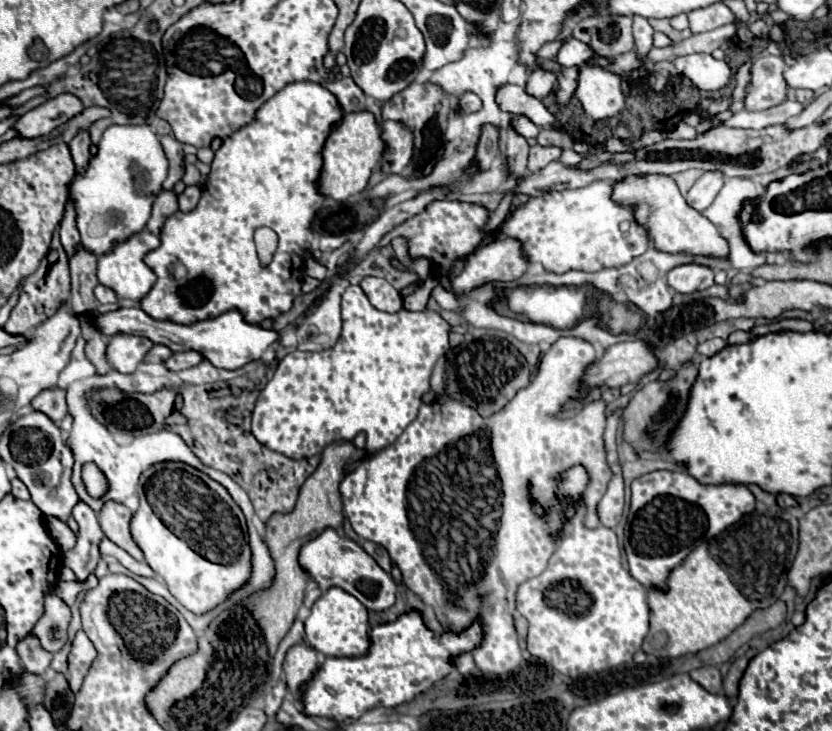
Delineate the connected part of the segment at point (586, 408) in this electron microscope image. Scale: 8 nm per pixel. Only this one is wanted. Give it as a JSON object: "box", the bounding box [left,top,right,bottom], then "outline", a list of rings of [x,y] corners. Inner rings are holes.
{"box":[340,337,612,677],"outline":[[[562,337],[562,339],[558,339],[542,355],[540,367],[538,367],[538,375],[534,377],[534,381],[526,389],[520,389],[516,393],[516,397],[512,401],[508,401],[498,413],[494,413],[490,417],[480,417],[476,409],[472,409],[472,407],[468,407],[468,405],[464,405],[460,401],[454,401],[454,399],[446,397],[446,391],[444,391],[444,359],[440,359],[440,363],[438,363],[438,367],[434,369],[434,375],[432,375],[432,389],[436,393],[434,401],[432,403],[424,403],[420,407],[418,417],[404,429],[404,433],[396,439],[394,445],[382,449],[382,453],[376,453],[372,459],[362,461],[354,471],[346,473],[346,477],[340,483],[340,495],[342,495],[342,503],[344,503],[344,513],[346,513],[352,529],[362,539],[386,547],[386,551],[390,553],[392,561],[400,569],[406,587],[412,593],[416,593],[426,605],[434,607],[436,619],[440,621],[440,625],[446,631],[460,633],[464,629],[468,629],[476,619],[480,619],[480,625],[484,629],[484,635],[482,635],[482,643],[476,649],[472,649],[472,657],[474,657],[474,663],[476,663],[478,671],[482,675],[486,675],[486,677],[502,677],[502,675],[520,671],[522,653],[520,653],[520,645],[518,645],[518,637],[516,637],[516,627],[514,627],[514,617],[512,617],[512,613],[516,609],[516,591],[518,591],[518,585],[524,583],[524,581],[528,581],[530,577],[536,577],[538,573],[542,573],[542,569],[546,569],[546,561],[556,551],[556,547],[558,547],[558,543],[562,539],[562,531],[570,523],[568,519],[562,517],[564,503],[556,495],[556,479],[558,479],[558,475],[564,473],[564,471],[568,471],[574,465],[582,465],[586,469],[586,473],[588,473],[588,485],[586,485],[586,489],[582,493],[582,503],[586,503],[588,513],[594,513],[598,501],[606,493],[608,481],[612,479],[612,469],[610,469],[610,465],[606,461],[606,447],[604,447],[604,437],[602,437],[604,435],[604,427],[606,427],[606,401],[598,399],[594,403],[586,403],[586,405],[580,407],[580,411],[576,415],[572,415],[568,419],[558,419],[558,413],[564,411],[564,403],[568,399],[578,399],[578,401],[584,401],[586,399],[586,389],[582,385],[582,377],[584,377],[586,369],[594,361],[596,361],[596,355],[594,355],[594,347],[590,343],[586,343],[582,339],[574,339],[574,337]],[[534,503],[540,503],[546,509],[546,515],[544,517],[534,511]]]}

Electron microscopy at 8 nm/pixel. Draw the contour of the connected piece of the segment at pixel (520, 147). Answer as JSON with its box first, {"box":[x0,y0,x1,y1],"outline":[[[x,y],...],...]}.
{"box":[502,121,528,177],"outline":[[[512,121],[506,125],[502,133],[502,145],[506,145],[506,157],[510,157],[510,169],[518,173],[518,177],[526,175],[526,161],[528,161],[528,141],[526,137],[518,135],[512,127]]]}

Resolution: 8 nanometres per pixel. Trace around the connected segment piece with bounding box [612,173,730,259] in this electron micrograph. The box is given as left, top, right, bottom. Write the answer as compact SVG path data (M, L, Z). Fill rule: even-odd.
M662 173L626 175L614 183L612 201L632 209L634 221L646 229L654 249L658 251L704 255L704 257L716 257L716 259L726 259L730 253L728 241L718 233L718 229L702 213L698 213L686 203L676 181L670 175L662 175Z

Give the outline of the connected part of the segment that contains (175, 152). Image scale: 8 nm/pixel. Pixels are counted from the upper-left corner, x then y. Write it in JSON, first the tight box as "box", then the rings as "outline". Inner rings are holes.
{"box":[160,137,184,189],"outline":[[[162,137],[160,141],[170,161],[170,171],[164,181],[164,189],[172,189],[184,175],[184,151],[182,151],[182,143],[178,143],[174,137]]]}

